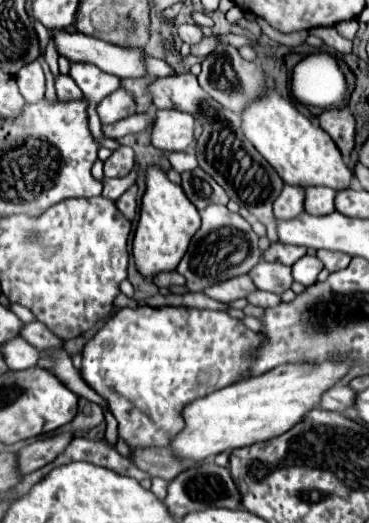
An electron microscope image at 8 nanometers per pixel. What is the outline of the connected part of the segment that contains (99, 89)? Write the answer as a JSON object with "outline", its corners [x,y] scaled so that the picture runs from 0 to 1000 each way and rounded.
{"outline":[[[220,119],[192,122],[187,145],[209,157],[209,164],[225,172],[230,187],[241,191],[241,245],[247,245],[247,256],[257,264],[279,264],[274,229],[263,222],[263,199],[285,184],[295,184],[301,176],[312,176],[322,168],[328,149],[317,149],[306,141],[285,141],[279,134],[268,134],[252,122],[220,122]]]}

